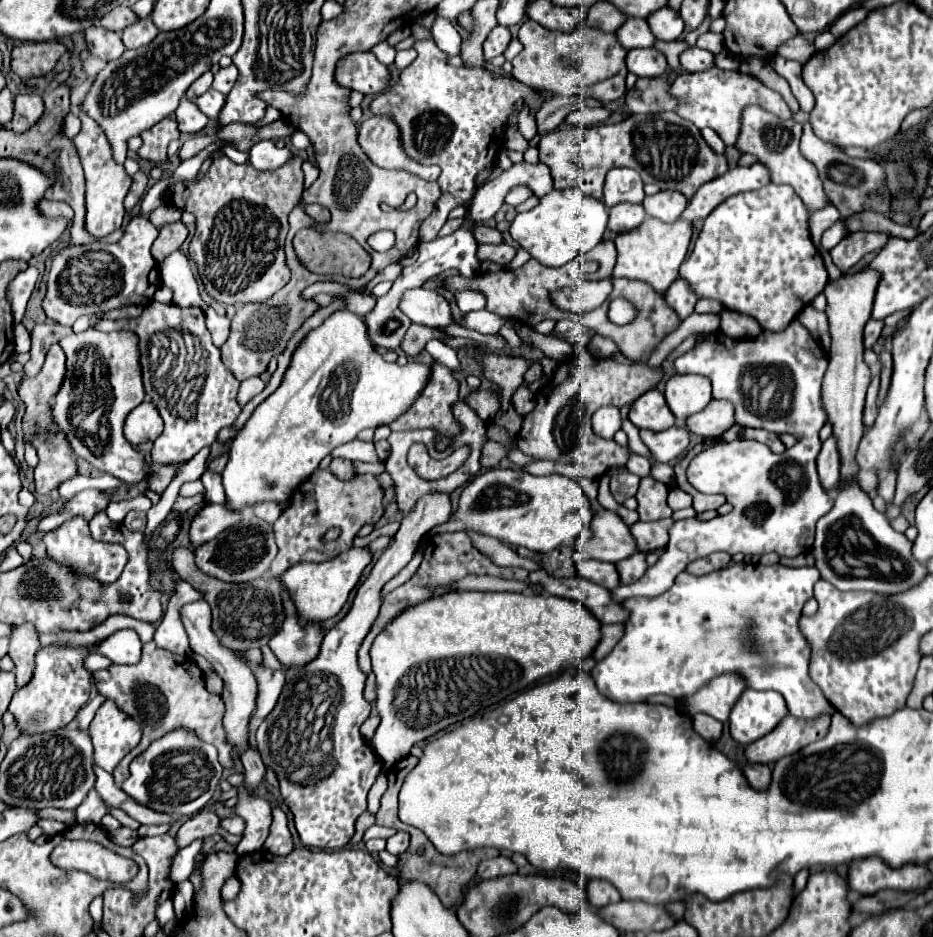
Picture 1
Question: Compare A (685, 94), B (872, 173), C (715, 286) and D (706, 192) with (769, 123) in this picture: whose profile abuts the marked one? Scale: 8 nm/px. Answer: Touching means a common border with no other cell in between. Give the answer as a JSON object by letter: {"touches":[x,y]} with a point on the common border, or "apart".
{"A":{"touches":[761,107]},"B":{"touches":[811,163]},"C":{"touches":[795,193]},"D":{"touches":[765,168]}}

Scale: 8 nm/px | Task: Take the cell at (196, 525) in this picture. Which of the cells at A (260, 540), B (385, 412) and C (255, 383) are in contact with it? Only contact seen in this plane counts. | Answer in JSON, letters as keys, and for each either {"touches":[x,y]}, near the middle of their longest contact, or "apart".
{"A":{"touches":[220,533]},"B":{"touches":[233,510]},"C":"apart"}

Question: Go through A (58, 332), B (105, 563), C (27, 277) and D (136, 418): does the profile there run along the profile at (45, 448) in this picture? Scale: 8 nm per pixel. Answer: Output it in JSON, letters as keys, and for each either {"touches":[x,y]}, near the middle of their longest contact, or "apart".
{"A":{"touches":[43,362]},"B":"apart","C":"apart","D":"apart"}

